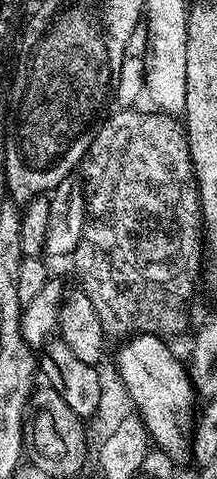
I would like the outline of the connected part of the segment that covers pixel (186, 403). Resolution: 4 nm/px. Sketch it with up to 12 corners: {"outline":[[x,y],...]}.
{"outline":[[158,335],[115,359],[150,442],[188,458],[197,396]]}

